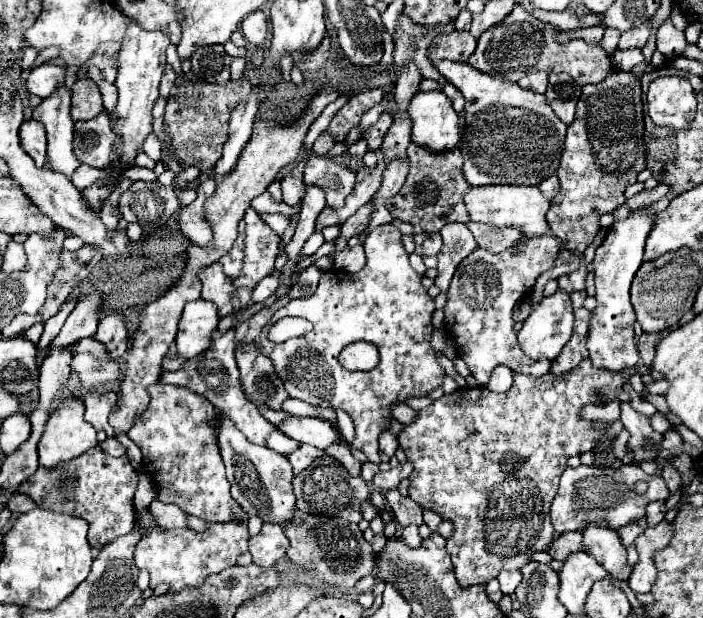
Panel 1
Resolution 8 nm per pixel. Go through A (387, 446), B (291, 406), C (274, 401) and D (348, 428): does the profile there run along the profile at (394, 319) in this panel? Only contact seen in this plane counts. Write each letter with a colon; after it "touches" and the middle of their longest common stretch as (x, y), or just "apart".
A: touches (378, 438)
B: touches (311, 403)
C: touches (274, 367)
D: touches (351, 420)

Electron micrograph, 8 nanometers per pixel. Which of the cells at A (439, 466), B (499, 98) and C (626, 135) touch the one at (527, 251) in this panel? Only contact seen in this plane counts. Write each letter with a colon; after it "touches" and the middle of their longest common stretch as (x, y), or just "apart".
A: touches (532, 374)
B: apart
C: touches (557, 238)

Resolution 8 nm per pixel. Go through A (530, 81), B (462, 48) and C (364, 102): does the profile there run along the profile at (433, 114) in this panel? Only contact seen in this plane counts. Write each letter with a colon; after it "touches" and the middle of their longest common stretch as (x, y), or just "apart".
A: apart
B: apart
C: apart

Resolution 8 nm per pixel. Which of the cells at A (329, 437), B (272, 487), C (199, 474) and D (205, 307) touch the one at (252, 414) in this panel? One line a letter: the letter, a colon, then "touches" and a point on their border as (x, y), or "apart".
A: touches (287, 435)
B: touches (247, 438)
C: touches (192, 391)
D: touches (206, 348)

